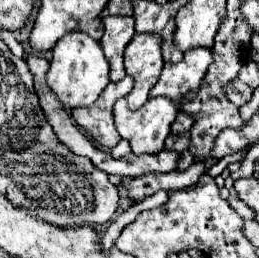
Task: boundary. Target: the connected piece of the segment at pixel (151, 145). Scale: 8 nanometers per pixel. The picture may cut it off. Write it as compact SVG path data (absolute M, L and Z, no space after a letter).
M150 97L140 109L132 111L126 99L114 105L114 121L122 139L130 141L132 153L158 153L164 149L164 139L170 135L170 125L178 115L176 103L170 97Z

